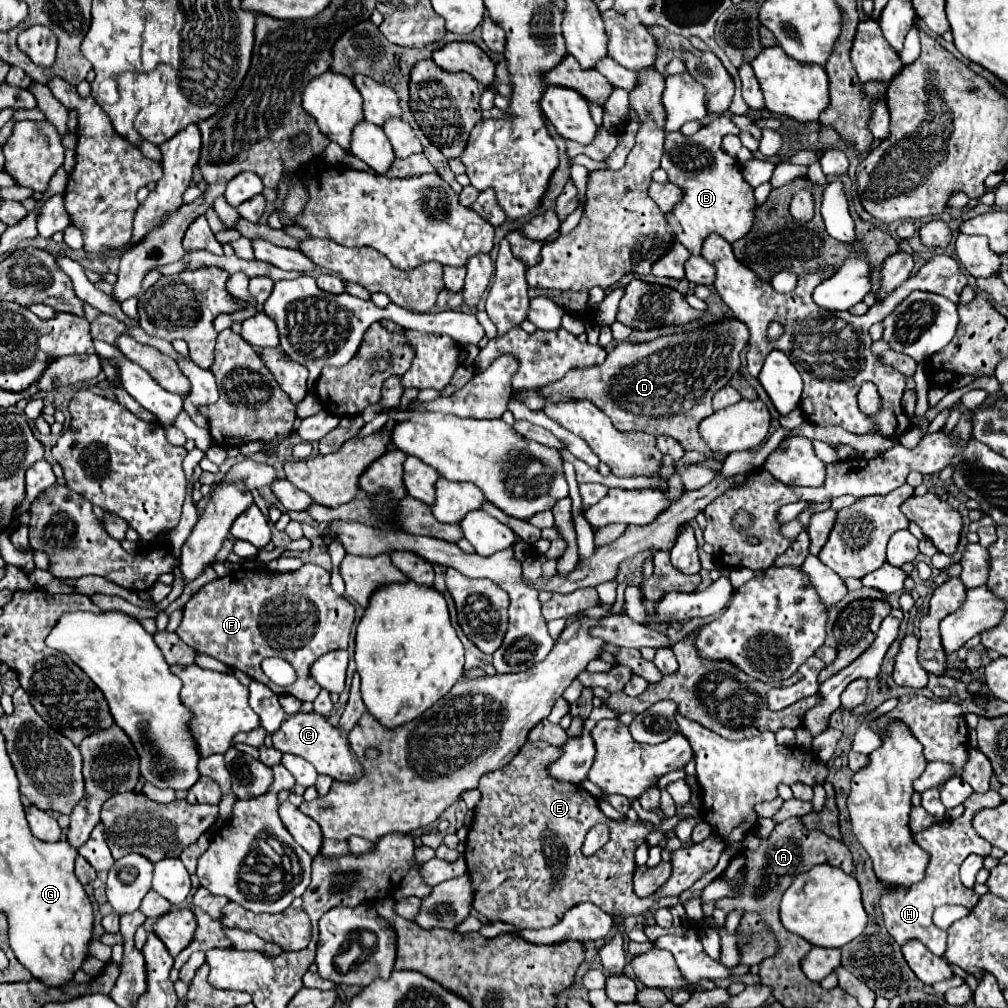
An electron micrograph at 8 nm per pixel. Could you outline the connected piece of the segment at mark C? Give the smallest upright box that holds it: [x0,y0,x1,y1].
[273,712,363,782]

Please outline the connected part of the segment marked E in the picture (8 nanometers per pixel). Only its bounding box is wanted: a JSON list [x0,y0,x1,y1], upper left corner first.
[465,742,725,928]

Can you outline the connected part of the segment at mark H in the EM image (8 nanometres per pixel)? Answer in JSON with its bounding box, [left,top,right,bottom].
[881,790,1001,956]

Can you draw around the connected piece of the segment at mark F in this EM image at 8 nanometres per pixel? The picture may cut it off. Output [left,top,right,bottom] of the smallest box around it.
[177,564,355,702]

